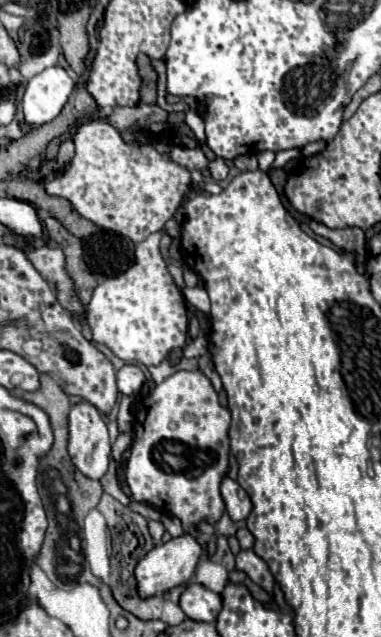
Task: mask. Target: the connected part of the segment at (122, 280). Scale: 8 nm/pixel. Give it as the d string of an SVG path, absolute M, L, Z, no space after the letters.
M154 232L148 240L140 242L136 246L136 262L132 268L98 284L88 302L92 340L96 344L106 344L128 364L156 366L170 354L170 350L176 348L182 350L184 357L194 358L190 350L186 350L192 342L187 337L186 302L158 250L160 238L162 232Z

